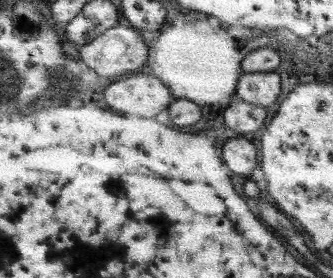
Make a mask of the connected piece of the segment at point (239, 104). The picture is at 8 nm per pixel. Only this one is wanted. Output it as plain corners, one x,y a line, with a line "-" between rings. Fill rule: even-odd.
233,96
224,107
224,124
234,132
254,132
264,124
266,110

